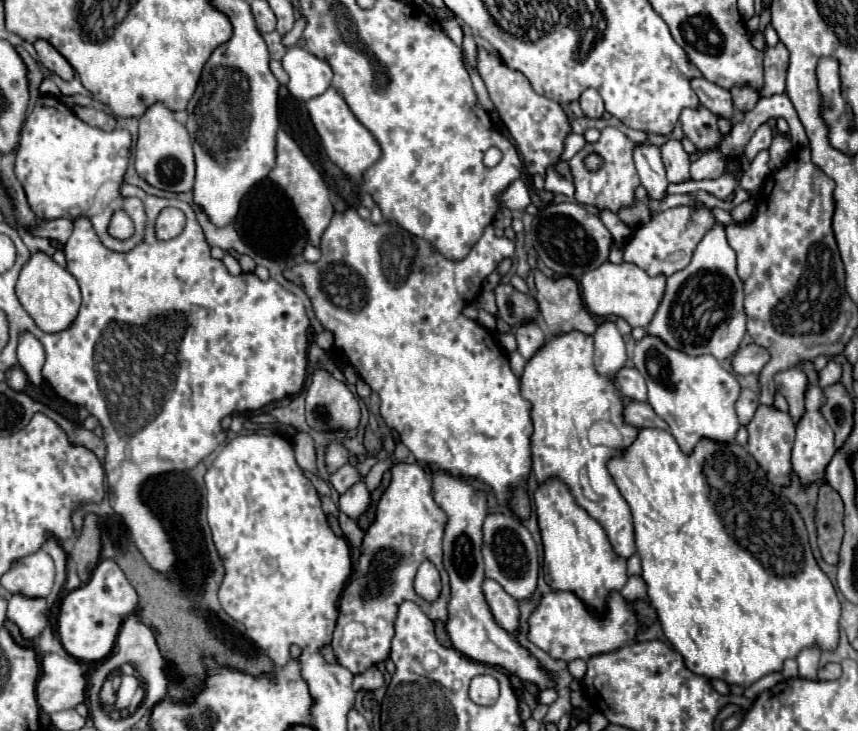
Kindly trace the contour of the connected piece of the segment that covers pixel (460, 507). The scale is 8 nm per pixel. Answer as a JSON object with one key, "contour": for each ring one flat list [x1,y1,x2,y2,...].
{"contour":[[447,472,433,474,433,496,437,504,447,512,447,528,443,538,443,566,449,574,451,598,449,598,449,618,445,630,451,638,455,650,471,660,505,668,507,672,519,676,525,682,533,682,541,690,555,688,555,672,543,666,525,646,521,646,513,634,503,630,493,618,489,604,483,596,481,584,485,580,485,566,481,556,481,522,487,516,487,498,483,492,475,490,469,482,453,478]]}

